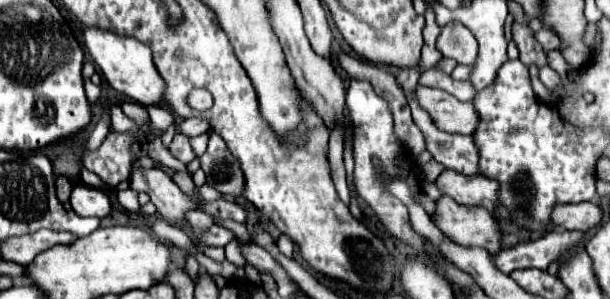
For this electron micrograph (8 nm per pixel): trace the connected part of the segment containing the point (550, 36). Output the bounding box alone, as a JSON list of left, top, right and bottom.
[534,28,560,52]

